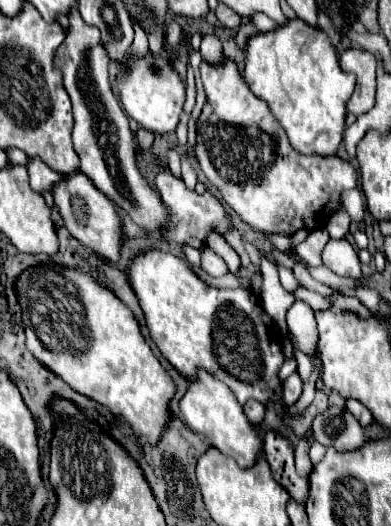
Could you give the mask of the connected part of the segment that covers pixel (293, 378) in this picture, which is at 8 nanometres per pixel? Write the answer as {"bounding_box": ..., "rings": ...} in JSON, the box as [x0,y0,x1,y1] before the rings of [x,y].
{"bounding_box":[283,372,303,404],"rings":[[[297,372],[291,374],[291,376],[283,382],[283,402],[285,402],[285,404],[295,404],[295,402],[299,400],[299,396],[301,396],[301,386],[303,386],[301,376],[299,376]]]}

